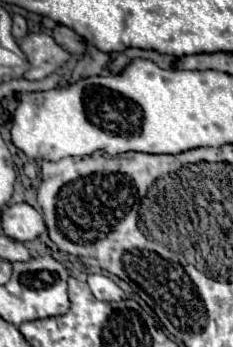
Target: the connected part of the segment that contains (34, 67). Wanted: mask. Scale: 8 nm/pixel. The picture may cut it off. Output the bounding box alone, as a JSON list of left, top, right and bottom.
[17,33,69,81]

